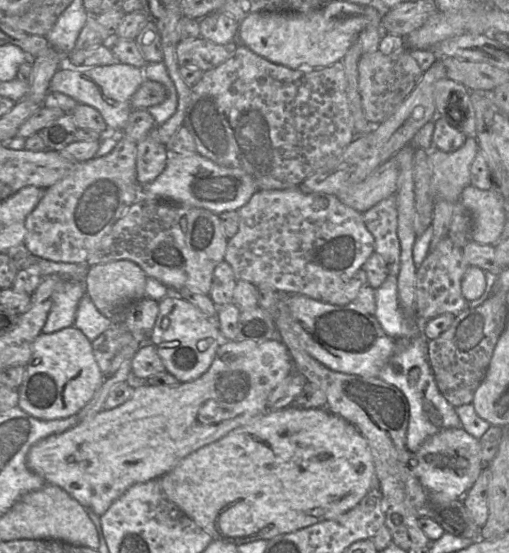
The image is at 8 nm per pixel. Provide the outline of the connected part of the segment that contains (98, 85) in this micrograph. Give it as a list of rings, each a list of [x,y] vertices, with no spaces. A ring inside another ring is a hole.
[[[65,57],[62,66],[53,75],[49,91],[61,92],[79,104],[89,105],[103,116],[108,131],[121,133],[133,111],[131,98],[145,80],[142,69],[123,63],[98,66],[71,66]]]

